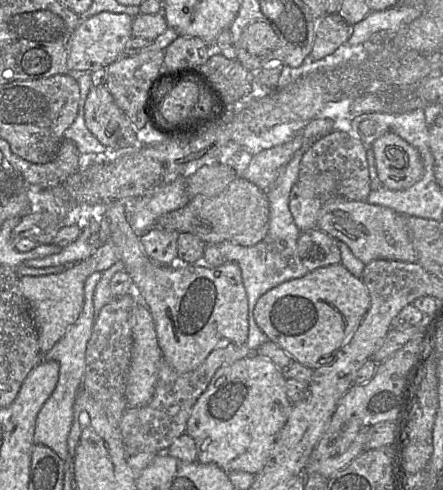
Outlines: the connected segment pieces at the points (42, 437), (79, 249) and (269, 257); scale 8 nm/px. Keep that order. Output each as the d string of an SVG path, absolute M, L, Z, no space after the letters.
M94 272L85 281L84 304L79 318L71 325L65 335L43 355L45 361L57 361L59 363L59 379L55 390L42 406L36 419L34 443L44 444L52 449L64 461L67 458L67 440L73 423L73 406L76 396L83 387L86 371L87 344L92 336L94 319L94 292L102 272Z
M86 226L82 229L78 239L62 248L59 253L43 258L28 260L23 264L32 268L46 268L60 266L70 262L84 261L96 251L94 246L90 243L90 237L91 230L89 226Z
M304 140L301 148L280 171L274 184L267 190L270 223L264 239L256 245L249 247L231 242L216 244L225 260L237 263L241 269L242 281L248 296L249 332L246 345L252 352L255 352L265 342L270 341L267 335L260 329L254 317L254 309L258 299L272 288L286 281L301 278L309 272L298 255L298 238L301 230L295 224L289 209L289 198L292 188L299 181L303 155L315 141L317 140Z

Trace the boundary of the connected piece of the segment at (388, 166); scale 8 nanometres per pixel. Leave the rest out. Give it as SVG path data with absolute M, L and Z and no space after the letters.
M385 133L371 147L382 186L404 190L422 178L424 166L418 150L397 134Z

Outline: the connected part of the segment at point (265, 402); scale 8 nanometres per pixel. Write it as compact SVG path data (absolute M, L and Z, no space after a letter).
M256 353L220 367L194 405L187 422L186 433L196 443L197 461L201 464L216 464L226 473L243 471L258 474L264 468L293 407L286 395L285 383L286 379L278 367L270 359Z

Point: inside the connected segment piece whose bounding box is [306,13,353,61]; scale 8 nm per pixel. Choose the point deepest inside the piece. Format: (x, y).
(332, 31)

